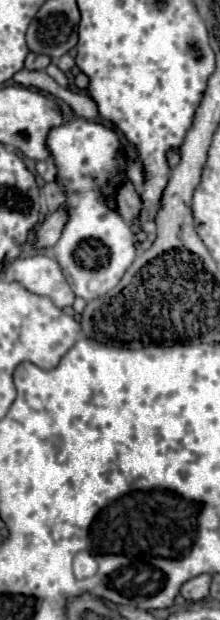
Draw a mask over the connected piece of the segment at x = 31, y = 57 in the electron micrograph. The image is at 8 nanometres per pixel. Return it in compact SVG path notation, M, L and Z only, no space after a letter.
M28 54L28 58L26 58L26 64L24 64L24 68L26 70L44 70L46 66L50 64L50 58L48 56L42 56L42 54Z

